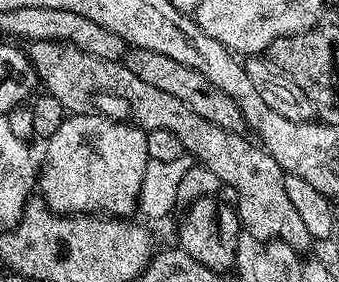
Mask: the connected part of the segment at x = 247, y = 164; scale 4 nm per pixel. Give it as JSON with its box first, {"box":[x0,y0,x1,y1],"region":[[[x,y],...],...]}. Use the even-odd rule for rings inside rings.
{"box":[28,41,312,253],"region":[[[56,41],[29,44],[28,54],[37,82],[46,86],[43,87],[45,94],[56,97],[67,112],[74,113],[80,109],[84,115],[112,113],[110,111],[122,99],[131,115],[129,118],[137,126],[146,131],[164,129],[176,136],[187,156],[212,169],[223,184],[236,189],[238,221],[245,234],[257,239],[279,239],[299,253],[305,253],[312,246],[308,228],[304,226],[304,221],[300,221],[284,189],[286,172],[276,165],[276,157],[269,155],[255,140],[250,141],[246,138],[249,136],[241,132],[222,129],[205,120],[176,97],[145,83],[121,60],[95,57]]]}

